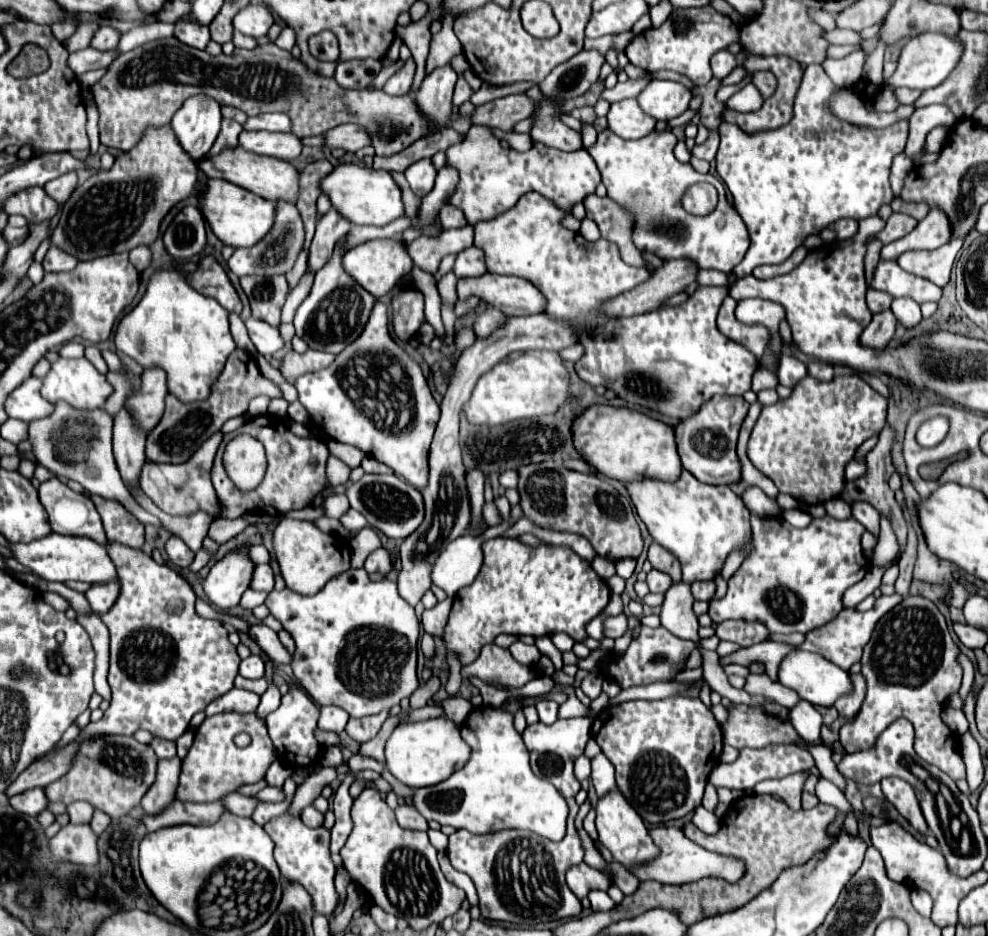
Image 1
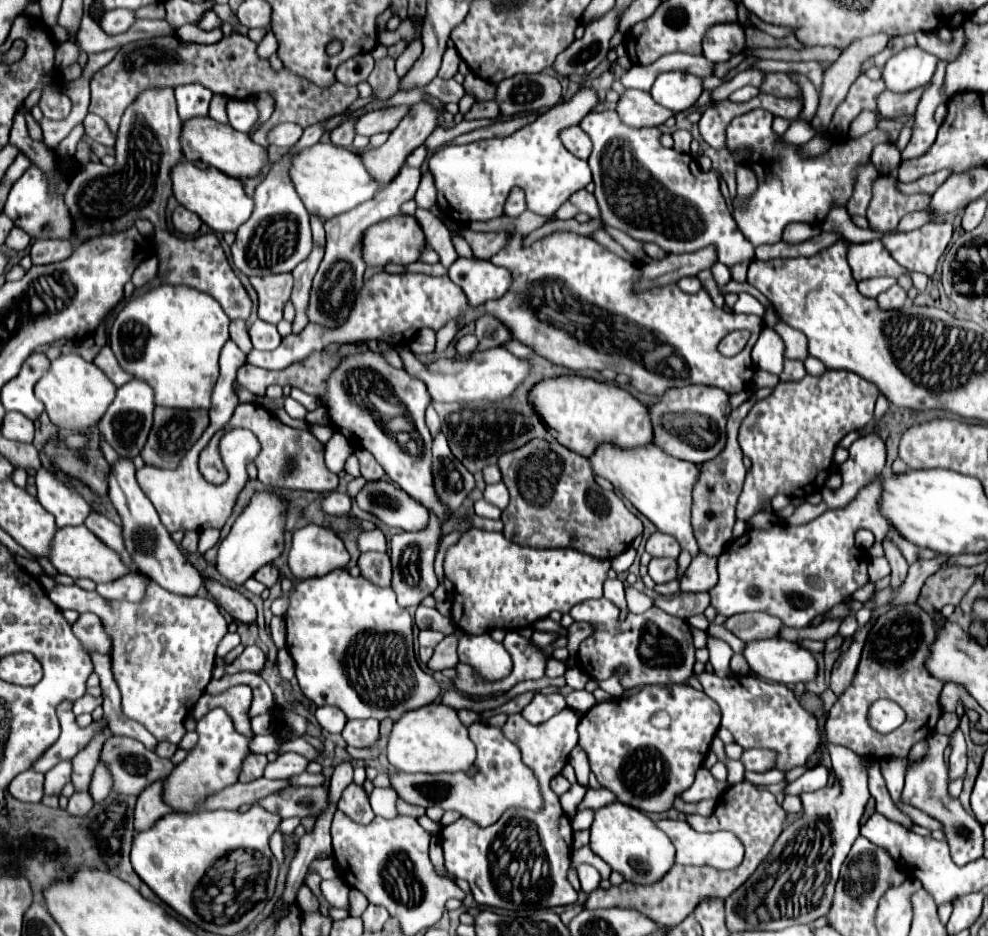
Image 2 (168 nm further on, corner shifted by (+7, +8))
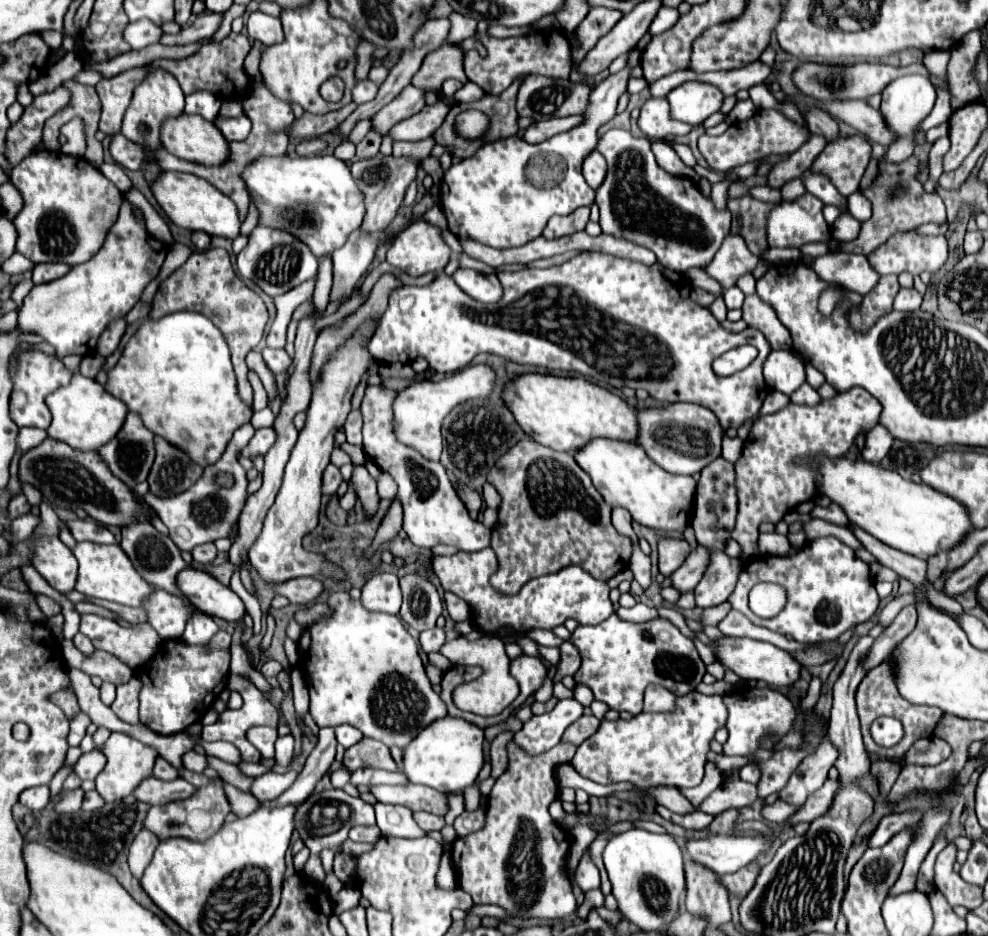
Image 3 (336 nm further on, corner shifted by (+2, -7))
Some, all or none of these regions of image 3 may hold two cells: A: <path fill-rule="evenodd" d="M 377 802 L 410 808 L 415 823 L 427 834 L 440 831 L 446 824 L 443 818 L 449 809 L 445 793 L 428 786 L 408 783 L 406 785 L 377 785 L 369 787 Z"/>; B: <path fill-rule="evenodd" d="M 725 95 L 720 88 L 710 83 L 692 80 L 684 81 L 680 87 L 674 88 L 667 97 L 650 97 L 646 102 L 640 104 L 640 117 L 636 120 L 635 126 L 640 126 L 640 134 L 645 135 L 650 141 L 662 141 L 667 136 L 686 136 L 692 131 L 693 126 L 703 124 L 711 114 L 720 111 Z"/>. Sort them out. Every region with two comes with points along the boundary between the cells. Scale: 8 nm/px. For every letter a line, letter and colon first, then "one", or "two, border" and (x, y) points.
A: two, border (413, 812), (425, 810), (443, 816)
B: two, border (667, 97), (671, 114), (676, 119), (689, 123), (692, 126)

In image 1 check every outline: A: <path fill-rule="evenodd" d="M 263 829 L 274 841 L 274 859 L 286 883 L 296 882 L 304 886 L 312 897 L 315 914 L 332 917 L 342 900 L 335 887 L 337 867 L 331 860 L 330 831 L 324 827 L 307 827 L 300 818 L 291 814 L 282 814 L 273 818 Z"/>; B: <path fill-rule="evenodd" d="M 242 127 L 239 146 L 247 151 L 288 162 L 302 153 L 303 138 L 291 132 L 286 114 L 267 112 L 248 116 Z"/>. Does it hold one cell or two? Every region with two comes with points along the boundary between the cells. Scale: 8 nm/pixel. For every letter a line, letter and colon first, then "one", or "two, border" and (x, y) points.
A: one
B: two, border (243, 130), (267, 130), (290, 132)

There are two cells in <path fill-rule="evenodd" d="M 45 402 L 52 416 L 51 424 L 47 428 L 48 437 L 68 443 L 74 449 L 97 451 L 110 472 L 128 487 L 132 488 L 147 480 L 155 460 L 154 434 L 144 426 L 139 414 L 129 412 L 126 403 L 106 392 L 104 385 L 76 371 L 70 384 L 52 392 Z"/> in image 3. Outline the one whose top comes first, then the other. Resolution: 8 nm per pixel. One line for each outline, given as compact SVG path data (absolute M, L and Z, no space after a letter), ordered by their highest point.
M73 373L68 386L58 388L45 399L50 409L52 421L47 428L48 437L68 443L72 448L82 451L97 451L108 444L122 429L129 408L122 400L106 392L104 385L96 379Z
M128 412L122 429L112 440L97 450L108 469L116 478L122 480L128 487L134 487L147 480L151 466L155 460L154 434L142 423L139 414Z

